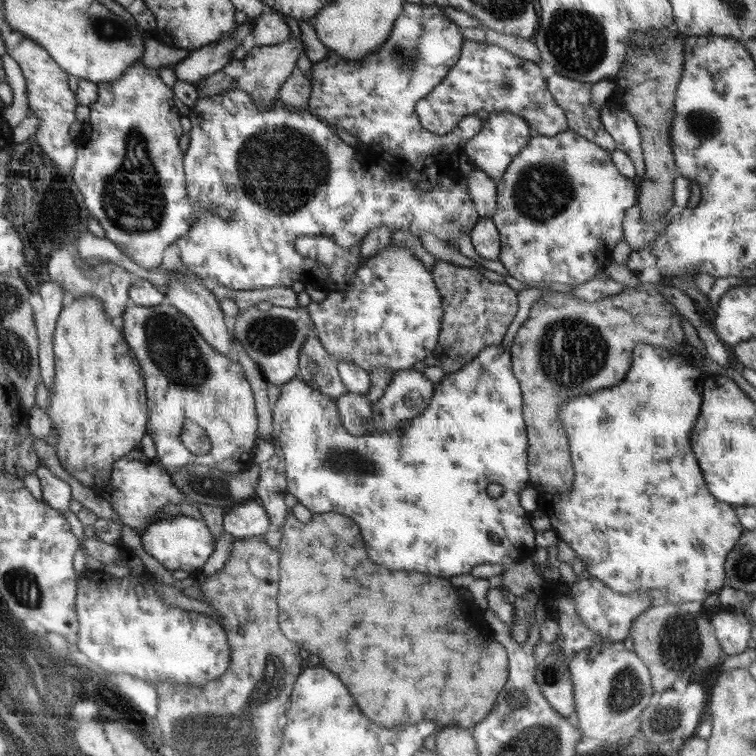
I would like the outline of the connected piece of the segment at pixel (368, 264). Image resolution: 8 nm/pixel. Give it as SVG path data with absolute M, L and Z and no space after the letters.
M396 244L378 251L358 266L344 293L330 293L322 303L312 301L305 308L311 314L314 332L330 356L337 357L338 361L355 364L368 372L378 367L393 372L410 369L415 362L436 351L444 316L443 299L434 282L433 273L408 247Z

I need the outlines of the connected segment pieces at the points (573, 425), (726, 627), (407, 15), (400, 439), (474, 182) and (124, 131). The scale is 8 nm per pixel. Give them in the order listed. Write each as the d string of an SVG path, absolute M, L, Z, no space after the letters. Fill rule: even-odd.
M638 345L633 351L633 364L625 379L616 386L602 389L585 395L578 395L570 399L561 408L561 424L565 425L568 432L569 447L574 472L578 472L578 480L572 482L572 490L562 494L540 493L539 510L544 510L551 518L553 530L572 548L578 559L582 561L585 570L590 575L608 585L614 592L630 594L638 590L660 590L666 596L676 596L678 599L702 603L712 594L718 594L727 585L725 576L725 563L729 553L737 547L745 527L741 524L740 517L734 505L722 502L709 491L701 465L697 460L691 445L691 432L701 414L703 402L703 380L705 379L696 367L692 366L684 356L678 352L670 352L660 347Z
M723 609L707 615L726 655L742 654L748 648L752 628L750 618Z
M406 3L401 16L394 23L392 34L377 51L366 55L365 59L348 60L337 52L328 50L322 60L312 63L309 80L313 82L313 94L310 96L307 110L324 120L334 132L343 128L356 137L358 142L380 146L384 152L390 154L390 162L403 171L412 168L421 171L434 163L444 162L451 154L461 152L464 145L478 135L484 121L467 117L457 124L452 133L439 136L429 132L421 124L415 108L421 99L433 92L434 87L445 81L446 76L457 65L465 42L461 29L438 5Z
M492 345L490 348L486 348L460 370L446 374L436 384L436 394L420 416L414 417L410 422L404 422L401 428L396 427L382 432L374 431L364 436L354 436L340 422L336 398L326 396L319 389L315 389L306 384L306 381L300 381L297 378L290 380L289 383L281 384L279 387L280 396L271 406L273 410L273 432L276 433L282 454L284 454L287 492L293 494L297 498L297 502L309 508L313 514L335 512L355 520L361 527L365 548L376 564L381 564L384 568L394 570L394 572L420 572L449 579L453 576L471 573L472 568L480 563L490 562L508 567L522 559L532 557L532 552L536 550L533 526L530 526L530 516L526 516L526 510L518 502L518 490L526 488L526 482L528 482L526 466L529 466L526 464L526 448L528 448L529 438L526 438L527 428L524 428L524 420L522 420L523 394L520 394L520 386L518 386L518 380L516 380L513 372L512 353L504 350L502 345ZM491 483L500 485L503 489L502 496L494 498L489 495L488 487Z
M473 167L472 174L464 177L472 206L481 218L492 218L497 213L497 183L488 173Z
M139 60L121 80L98 84L98 99L89 106L90 118L81 135L75 138L79 151L72 171L86 208L104 229L105 237L124 254L131 256L140 267L147 269L160 267L162 252L172 242L183 238L198 219L197 210L189 199L188 182L184 178L185 154L178 146L182 136L180 112L174 106L172 88L164 84L158 71L144 67Z

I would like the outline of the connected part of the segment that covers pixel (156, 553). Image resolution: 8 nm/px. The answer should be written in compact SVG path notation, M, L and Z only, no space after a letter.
M185 515L162 519L161 522L152 524L139 534L142 546L148 555L154 557L166 570L171 572L182 570L193 577L196 573L200 574L202 566L212 556L216 546L206 523Z

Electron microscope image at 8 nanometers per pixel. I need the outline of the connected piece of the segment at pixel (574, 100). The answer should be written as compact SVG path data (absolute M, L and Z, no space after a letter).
M551 76L548 82L549 92L569 117L569 130L600 145L608 152L614 152L617 149L616 142L604 129L600 120L600 110L594 104L590 106L591 84L570 78L560 79L559 76Z

